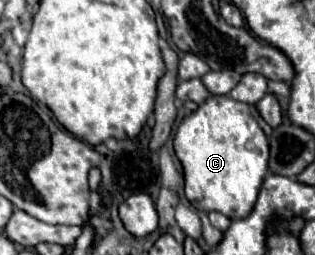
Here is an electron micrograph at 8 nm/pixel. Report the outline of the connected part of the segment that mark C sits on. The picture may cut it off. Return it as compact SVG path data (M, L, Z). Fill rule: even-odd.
M209 96L179 124L175 154L183 166L185 196L197 210L215 210L231 220L251 214L263 178L269 172L269 142L247 104L229 96Z

